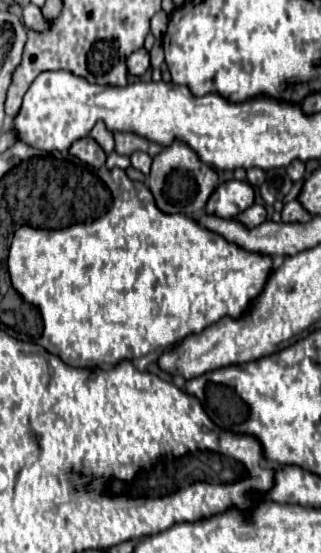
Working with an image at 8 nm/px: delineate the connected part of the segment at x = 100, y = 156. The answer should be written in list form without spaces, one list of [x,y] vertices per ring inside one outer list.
[[[84,137],[84,139],[78,139],[76,143],[72,143],[70,153],[76,155],[82,163],[88,163],[92,167],[102,167],[106,163],[106,153],[92,137]]]

